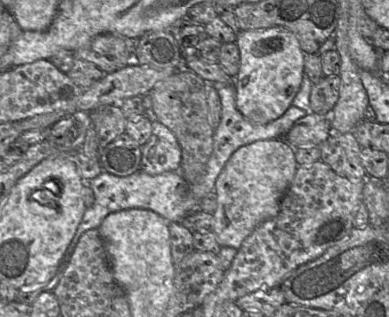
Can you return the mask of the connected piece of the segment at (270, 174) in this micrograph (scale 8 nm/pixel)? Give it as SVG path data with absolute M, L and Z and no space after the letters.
M285 139L256 141L240 147L231 155L219 174L214 189L217 208L213 213L213 232L221 247L239 249L260 224L279 213L281 201L298 167L295 149Z

